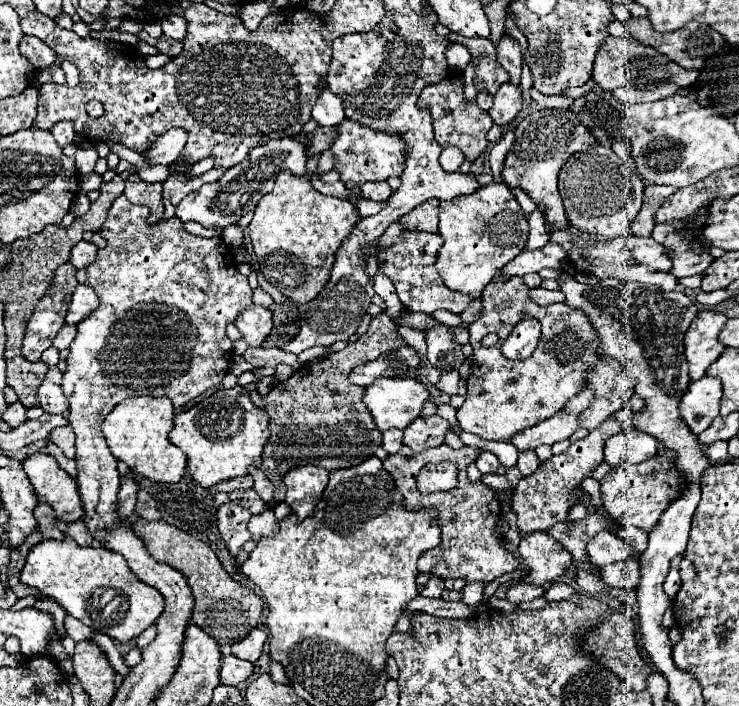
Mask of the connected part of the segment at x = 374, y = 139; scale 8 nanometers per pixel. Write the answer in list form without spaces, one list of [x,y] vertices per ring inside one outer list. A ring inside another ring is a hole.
[[[342,120],[342,124],[338,124],[338,134],[330,144],[330,152],[334,154],[334,170],[340,172],[340,180],[354,182],[358,186],[370,180],[386,180],[388,176],[400,176],[404,168],[402,140],[398,136],[384,136],[384,132],[368,130],[352,120]]]

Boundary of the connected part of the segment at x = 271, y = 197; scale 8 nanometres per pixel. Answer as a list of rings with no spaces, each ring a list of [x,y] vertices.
[[[280,172],[274,190],[262,196],[248,224],[248,236],[264,278],[294,302],[310,302],[318,296],[330,278],[334,254],[342,240],[352,232],[358,210],[342,198],[324,196],[312,188],[310,176],[292,176]]]

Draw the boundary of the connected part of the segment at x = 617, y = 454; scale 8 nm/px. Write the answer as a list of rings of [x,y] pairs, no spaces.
[[[624,430],[612,436],[604,448],[604,460],[610,466],[618,464],[640,464],[648,458],[654,458],[658,452],[658,438],[644,434],[640,430]]]

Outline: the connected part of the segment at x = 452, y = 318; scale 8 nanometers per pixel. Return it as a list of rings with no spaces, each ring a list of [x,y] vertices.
[[[436,310],[432,314],[436,318],[436,322],[442,322],[442,324],[450,324],[450,326],[462,326],[458,314],[452,314],[452,312],[444,312],[444,310]]]

